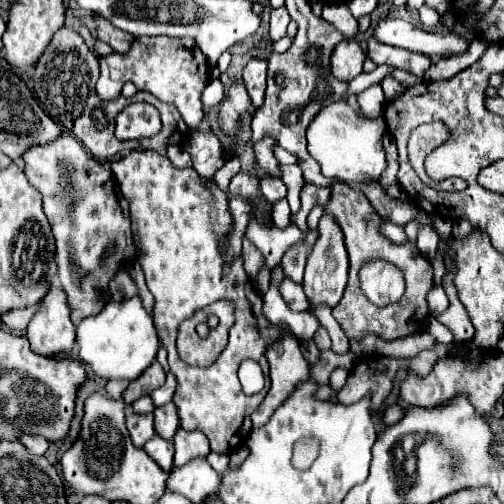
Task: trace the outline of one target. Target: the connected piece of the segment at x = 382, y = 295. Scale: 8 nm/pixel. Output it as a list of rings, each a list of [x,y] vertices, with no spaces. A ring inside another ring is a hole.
[[[375,260],[375,264],[367,264],[361,272],[361,288],[367,298],[375,306],[389,306],[401,300],[405,292],[403,274],[393,264],[383,264],[383,260]]]

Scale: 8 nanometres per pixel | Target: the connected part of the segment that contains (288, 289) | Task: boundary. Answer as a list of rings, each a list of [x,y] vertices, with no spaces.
[[[287,278],[283,280],[281,294],[283,294],[283,300],[287,300],[289,308],[311,308],[311,302],[307,300],[303,288],[293,280],[287,280]]]

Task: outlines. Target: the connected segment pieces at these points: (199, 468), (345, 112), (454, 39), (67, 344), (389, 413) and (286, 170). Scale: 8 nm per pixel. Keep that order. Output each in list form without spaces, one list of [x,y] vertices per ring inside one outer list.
[[[193,458],[181,468],[173,468],[167,480],[167,492],[179,492],[189,500],[201,500],[207,492],[215,490],[219,474],[205,458]]]
[[[347,92],[339,102],[321,108],[321,112],[311,120],[307,128],[307,152],[319,162],[323,176],[339,178],[345,182],[377,182],[379,174],[387,166],[381,144],[385,134],[385,120],[371,120],[357,114],[347,102],[349,94],[351,92]]]
[[[385,18],[375,28],[375,38],[383,44],[405,48],[411,52],[419,52],[425,56],[455,56],[463,54],[469,48],[469,38],[459,36],[455,32],[425,32],[415,28],[413,24],[397,18]]]
[[[51,286],[45,298],[39,302],[27,326],[27,338],[35,352],[53,356],[57,352],[69,352],[75,342],[75,324],[69,318],[65,292]]]
[[[399,404],[389,406],[389,408],[385,410],[385,414],[383,414],[383,422],[385,422],[387,426],[393,426],[393,424],[397,424],[397,422],[403,418],[403,414],[405,414],[405,408],[403,408],[403,406],[399,406]]]
[[[297,164],[293,166],[283,166],[283,184],[287,186],[287,200],[291,206],[291,214],[295,216],[301,208],[301,200],[299,200],[299,192],[303,188],[303,176],[301,176],[301,168]]]

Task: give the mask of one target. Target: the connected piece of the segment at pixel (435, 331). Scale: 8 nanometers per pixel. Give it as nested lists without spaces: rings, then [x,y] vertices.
[[[429,318],[427,332],[435,338],[437,344],[451,344],[453,342],[453,334],[439,320],[435,320],[435,318]]]

